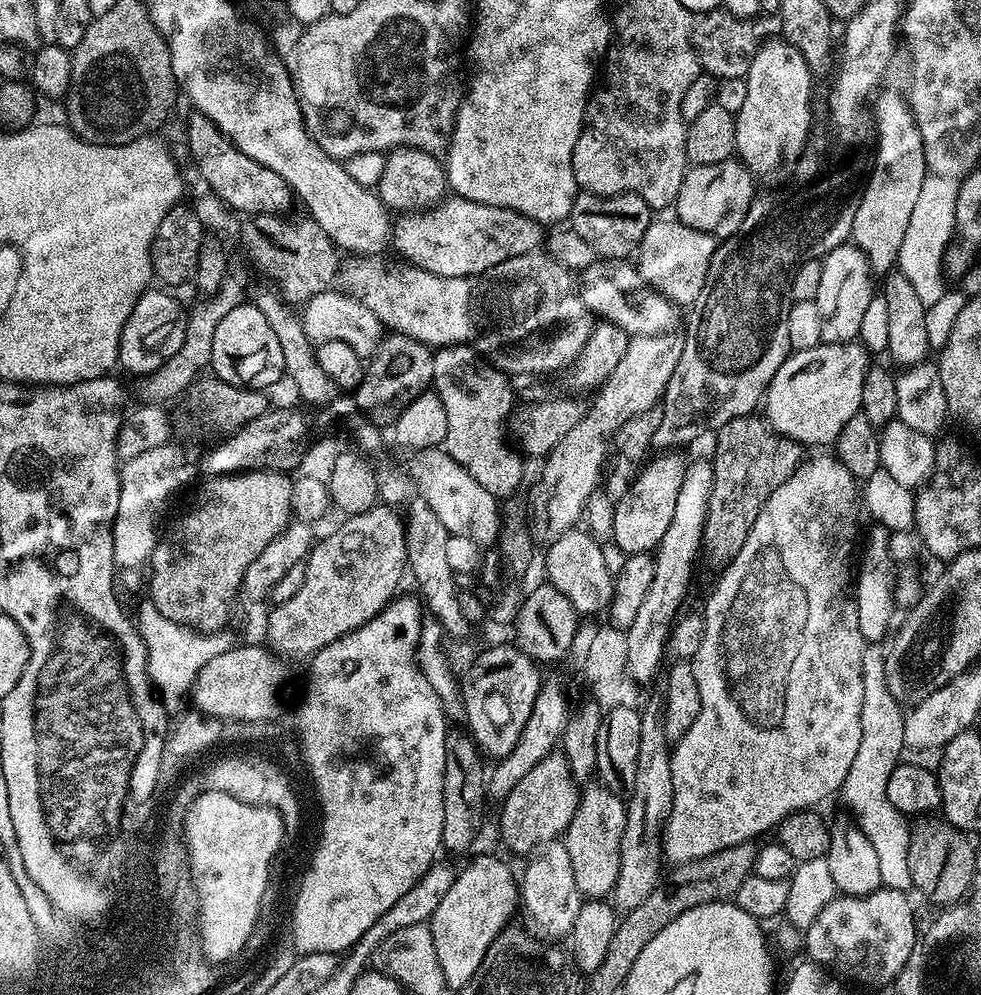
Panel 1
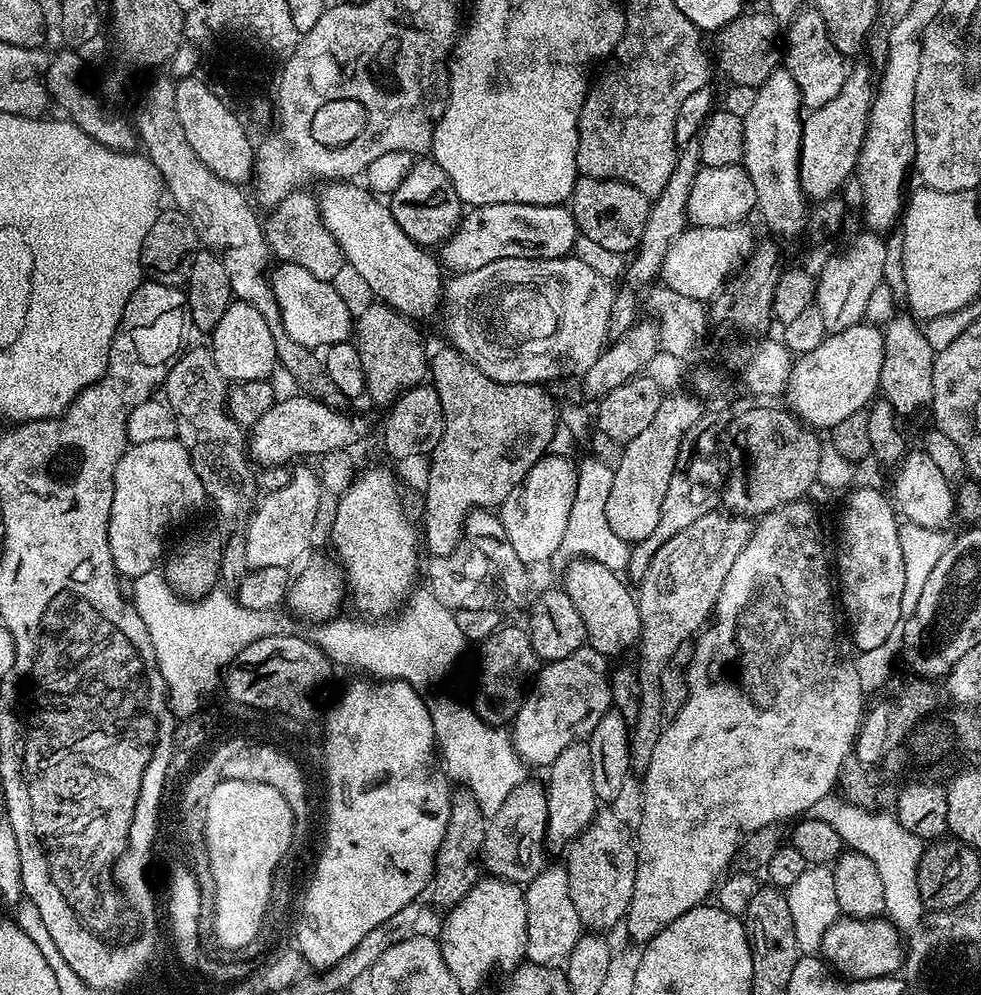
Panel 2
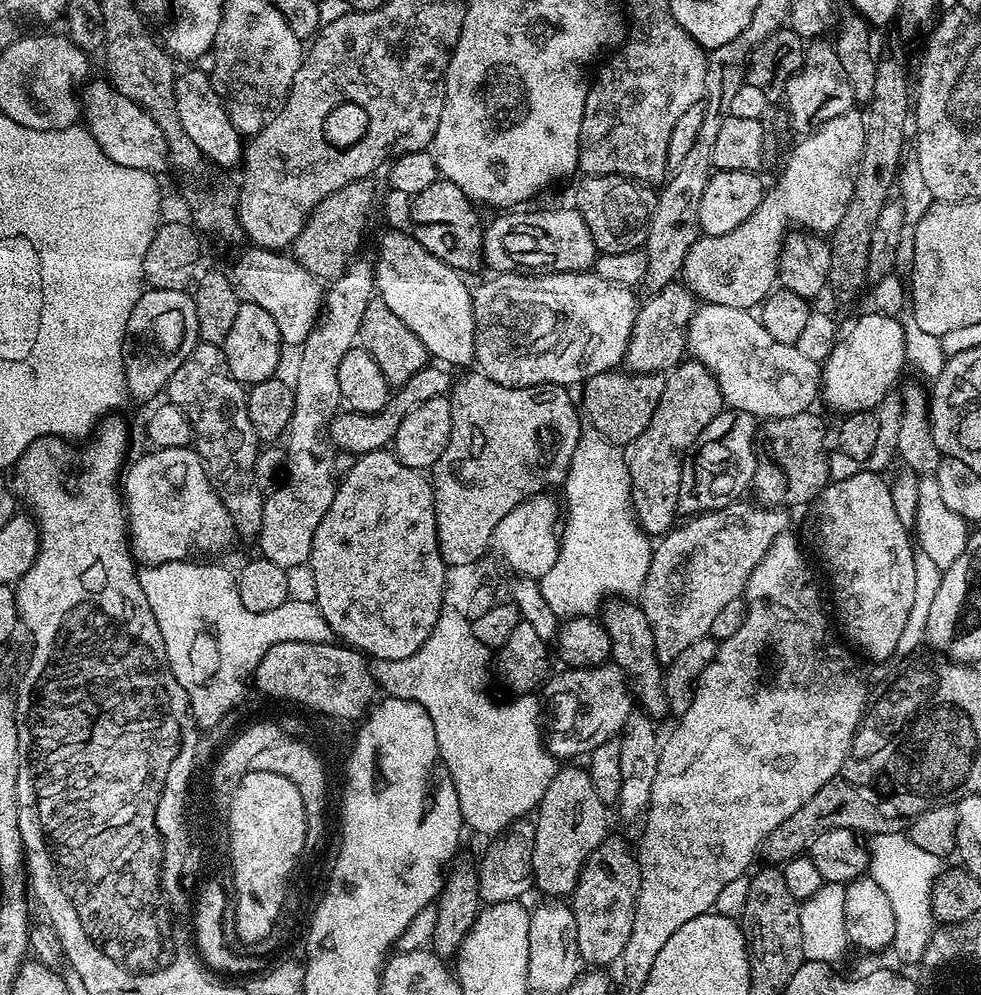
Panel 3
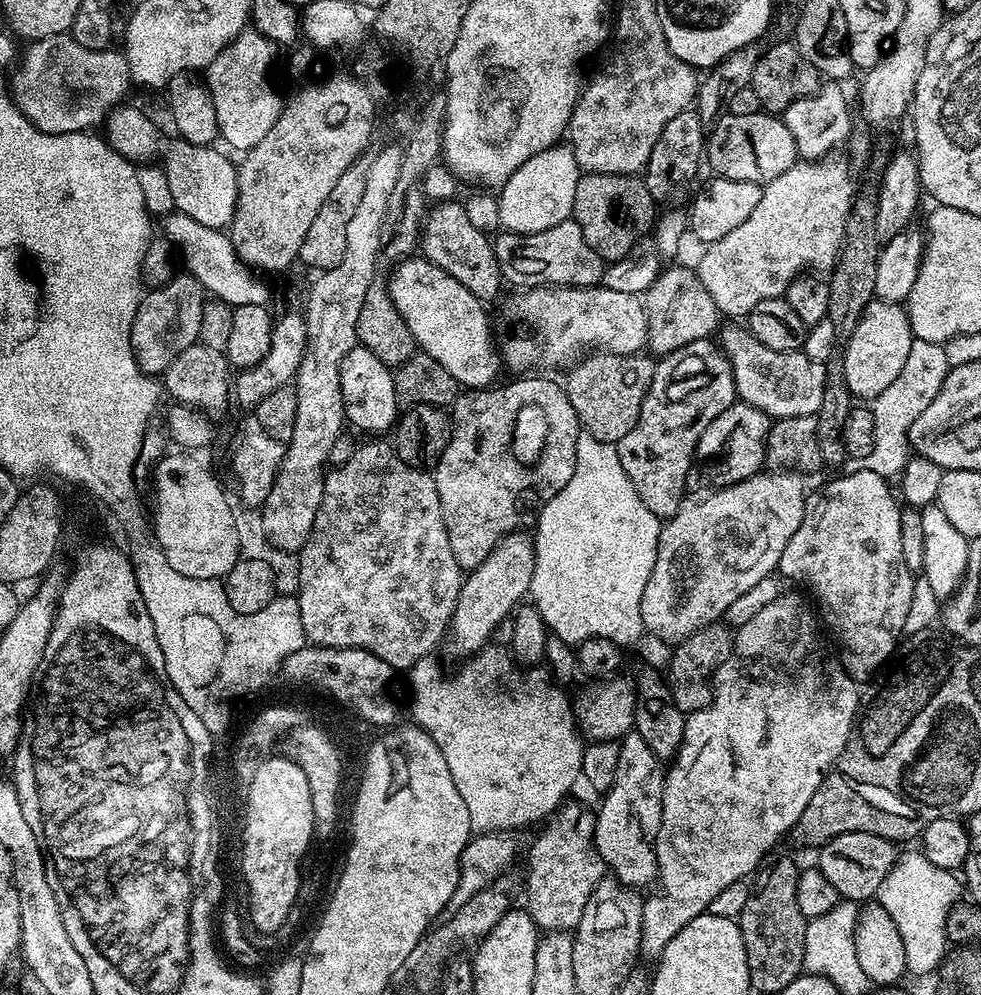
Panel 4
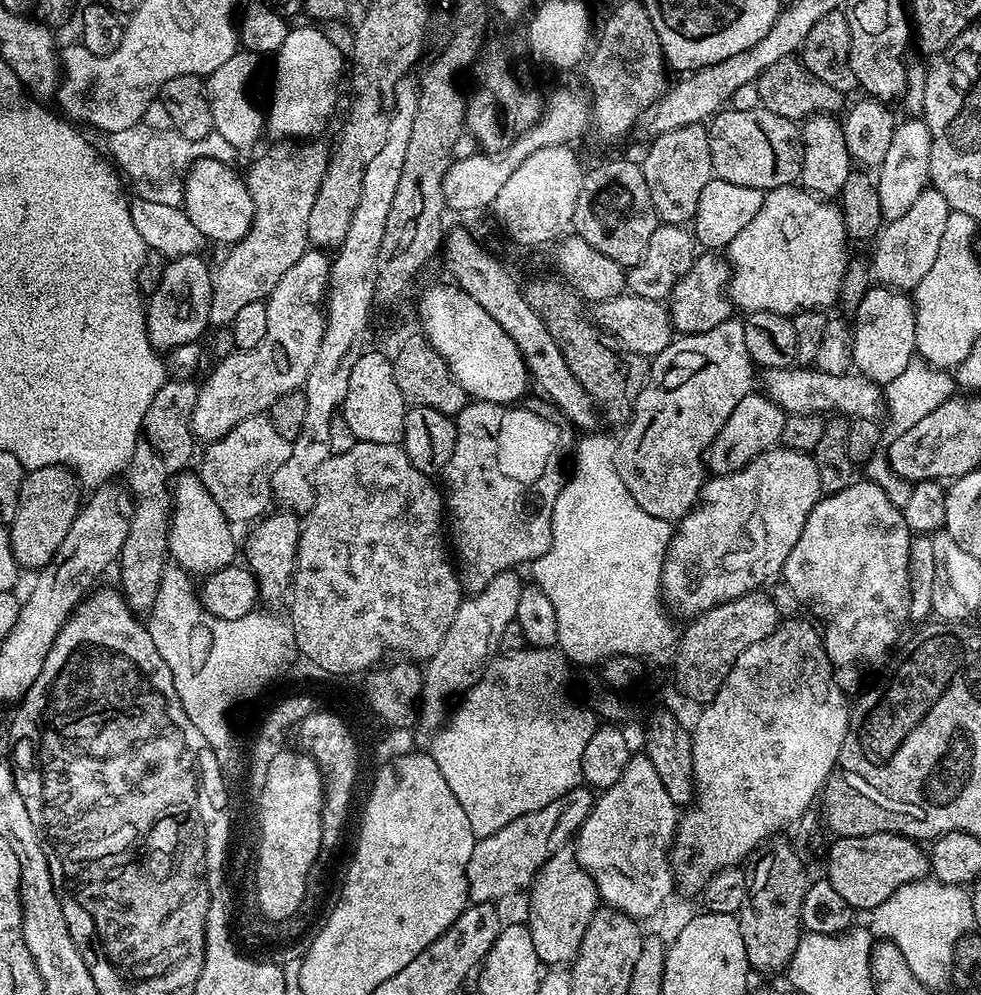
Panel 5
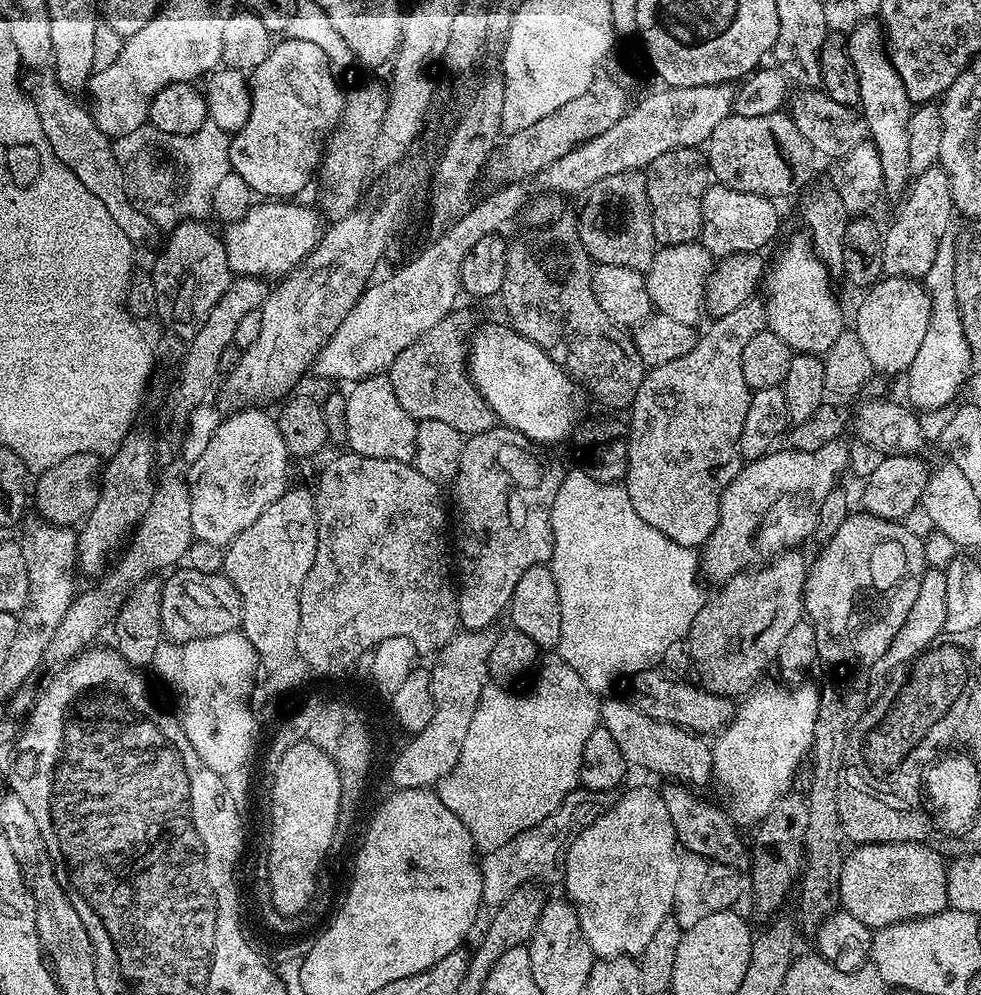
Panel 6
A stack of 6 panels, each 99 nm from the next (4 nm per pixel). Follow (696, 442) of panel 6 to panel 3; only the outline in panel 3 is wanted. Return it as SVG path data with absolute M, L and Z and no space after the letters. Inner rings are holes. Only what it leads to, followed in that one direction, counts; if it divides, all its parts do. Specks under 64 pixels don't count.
M685 359L667 373L662 396L650 422L642 434L623 449L632 487L630 507L636 523L649 537L663 536L677 521L680 472L686 468L688 448L701 430L725 408L716 377L696 360Z

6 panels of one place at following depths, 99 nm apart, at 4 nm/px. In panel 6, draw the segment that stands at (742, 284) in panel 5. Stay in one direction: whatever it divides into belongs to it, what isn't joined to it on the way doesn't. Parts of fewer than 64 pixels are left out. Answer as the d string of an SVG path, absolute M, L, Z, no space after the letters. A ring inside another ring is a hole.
M807 235L792 236L784 244L784 249L770 260L770 267L762 281L763 291L768 291L766 295L766 307L768 310L767 331L778 334L786 346L792 348L793 353L808 352L811 356L823 357L825 352L834 346L838 334L846 331L844 324L844 312L840 309L840 304L836 301L836 296L832 293L832 280L827 266L818 259L816 252L812 249L811 239Z

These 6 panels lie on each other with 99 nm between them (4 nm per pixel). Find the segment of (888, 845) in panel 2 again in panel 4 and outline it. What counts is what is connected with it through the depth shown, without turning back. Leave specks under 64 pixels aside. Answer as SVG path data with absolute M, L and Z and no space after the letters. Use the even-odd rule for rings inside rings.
M901 851L878 893L878 903L894 918L894 926L898 926L898 934L902 934L904 967L916 976L935 973L946 955L944 947L950 944L946 934L948 915L961 899L962 884L958 876L956 881L955 874L944 868L947 867L937 861L927 860L923 851Z

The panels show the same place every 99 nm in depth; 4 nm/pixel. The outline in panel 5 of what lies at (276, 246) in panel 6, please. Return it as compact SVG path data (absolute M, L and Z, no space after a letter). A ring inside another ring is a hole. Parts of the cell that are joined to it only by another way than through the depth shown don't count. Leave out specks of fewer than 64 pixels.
M199 159L193 162L184 179L184 213L198 226L205 241L217 240L231 246L244 239L254 222L254 202L245 179L231 172L227 163L216 160Z

